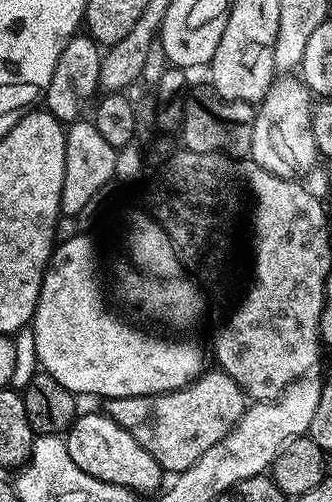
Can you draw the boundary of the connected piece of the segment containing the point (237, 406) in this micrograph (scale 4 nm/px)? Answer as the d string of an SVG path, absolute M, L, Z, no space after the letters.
M208 369L195 383L190 383L177 391L161 395L110 399L103 406L103 414L108 415L118 425L122 425L122 429L126 429L126 433L130 433L134 441L138 441L138 445L142 445L142 449L146 449L146 453L150 453L150 457L158 461L161 469L166 473L179 473L190 469L190 465L194 465L208 449L218 445L218 441L222 441L225 435L229 435L235 429L245 413L246 396L226 372Z

